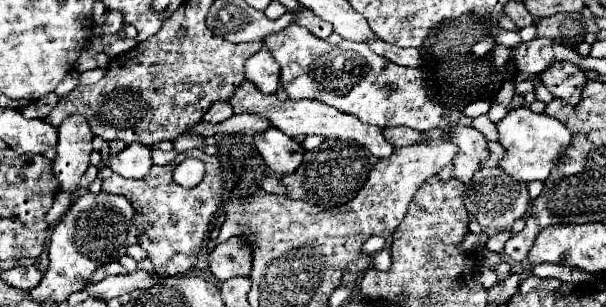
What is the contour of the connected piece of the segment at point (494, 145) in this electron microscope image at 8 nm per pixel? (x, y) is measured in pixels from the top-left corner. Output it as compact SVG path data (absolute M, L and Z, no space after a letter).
M487 141L487 149L489 149L489 157L483 161L483 165L489 165L489 167L499 165L501 157L505 157L505 155L503 155L505 149L503 149L497 141Z

